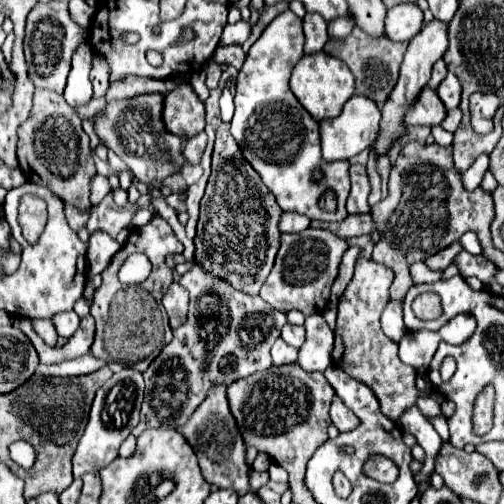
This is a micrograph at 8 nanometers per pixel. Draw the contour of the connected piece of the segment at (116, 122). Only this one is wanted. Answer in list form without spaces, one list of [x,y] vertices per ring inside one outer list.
[[[144,93],[130,99],[110,101],[106,103],[102,115],[94,117],[94,131],[100,137],[100,141],[128,165],[128,169],[138,181],[152,189],[162,189],[162,181],[174,173],[180,173],[182,165],[186,163],[182,155],[184,139],[172,135],[164,127],[162,103],[164,95]]]

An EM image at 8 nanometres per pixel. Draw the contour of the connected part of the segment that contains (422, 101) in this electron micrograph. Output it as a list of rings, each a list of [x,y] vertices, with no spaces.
[[[424,87],[422,93],[418,95],[418,101],[414,103],[414,107],[406,113],[406,123],[410,125],[440,125],[446,117],[446,107],[440,101],[440,97],[436,95],[434,89]]]

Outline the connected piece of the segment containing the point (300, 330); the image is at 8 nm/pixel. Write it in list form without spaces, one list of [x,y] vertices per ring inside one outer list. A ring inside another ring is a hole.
[[[284,325],[282,327],[282,335],[280,335],[288,345],[292,347],[300,347],[304,343],[304,327],[296,327],[296,325]]]

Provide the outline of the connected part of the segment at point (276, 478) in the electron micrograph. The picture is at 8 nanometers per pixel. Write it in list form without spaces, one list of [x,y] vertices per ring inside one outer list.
[[[272,461],[268,473],[270,480],[274,482],[288,483],[289,477],[286,470],[280,465],[278,465],[276,462]]]

